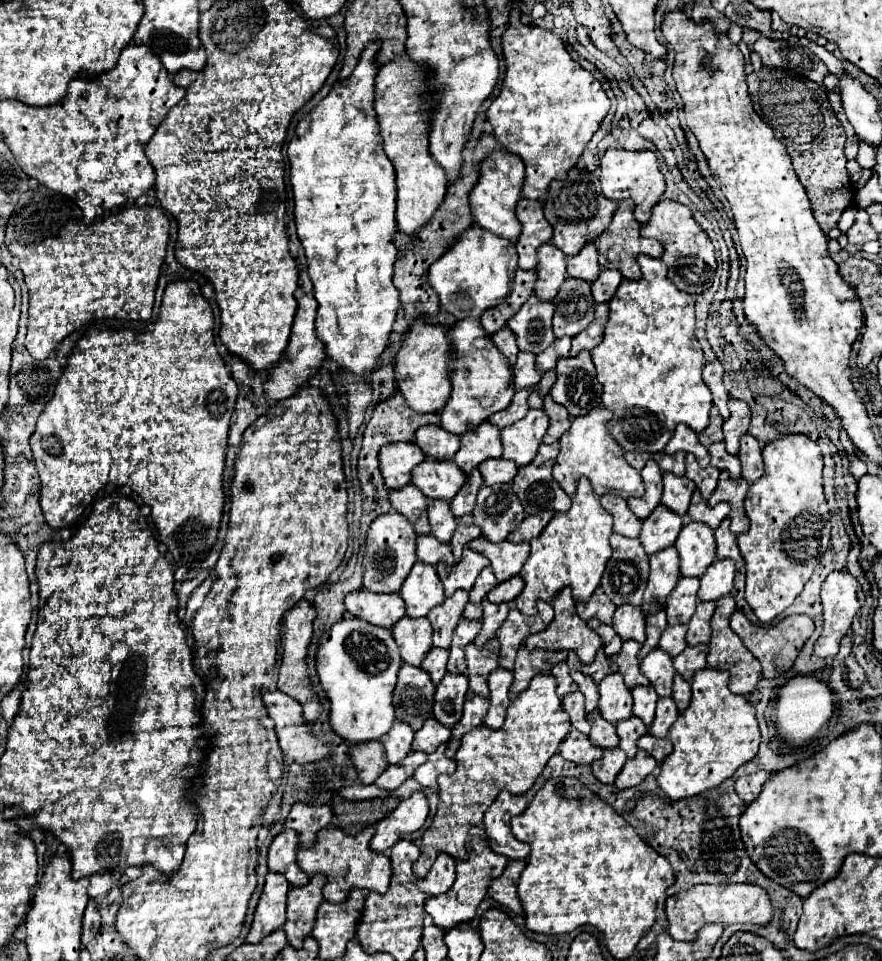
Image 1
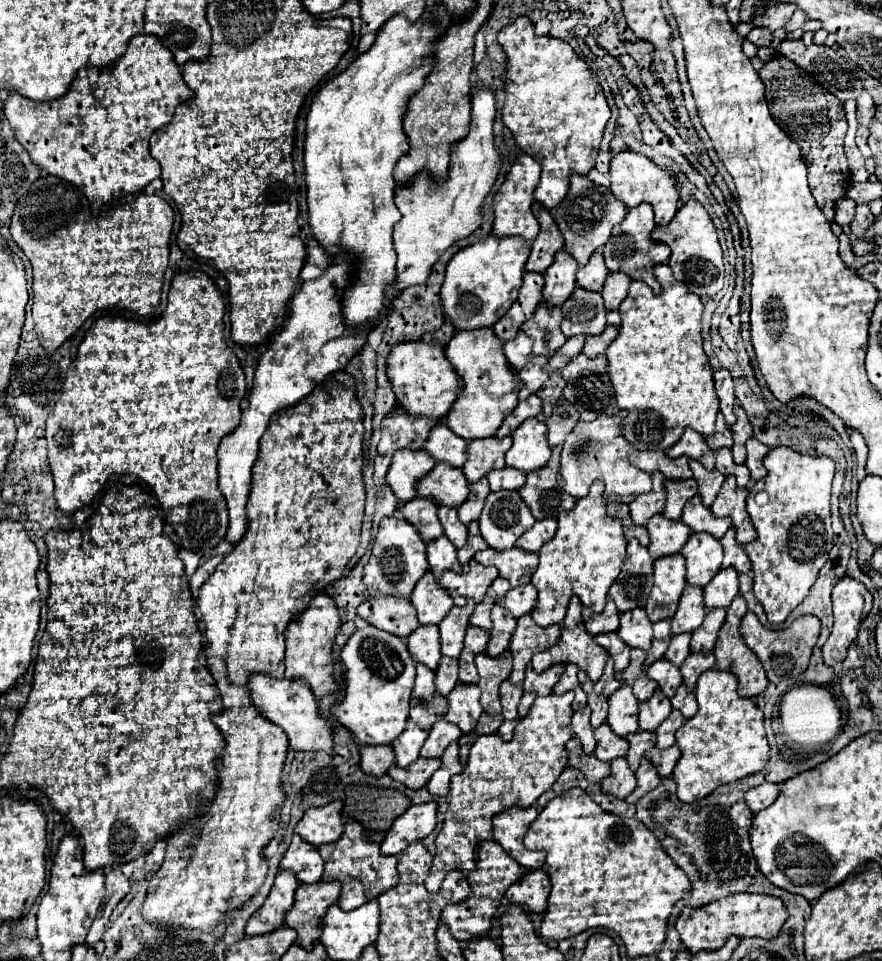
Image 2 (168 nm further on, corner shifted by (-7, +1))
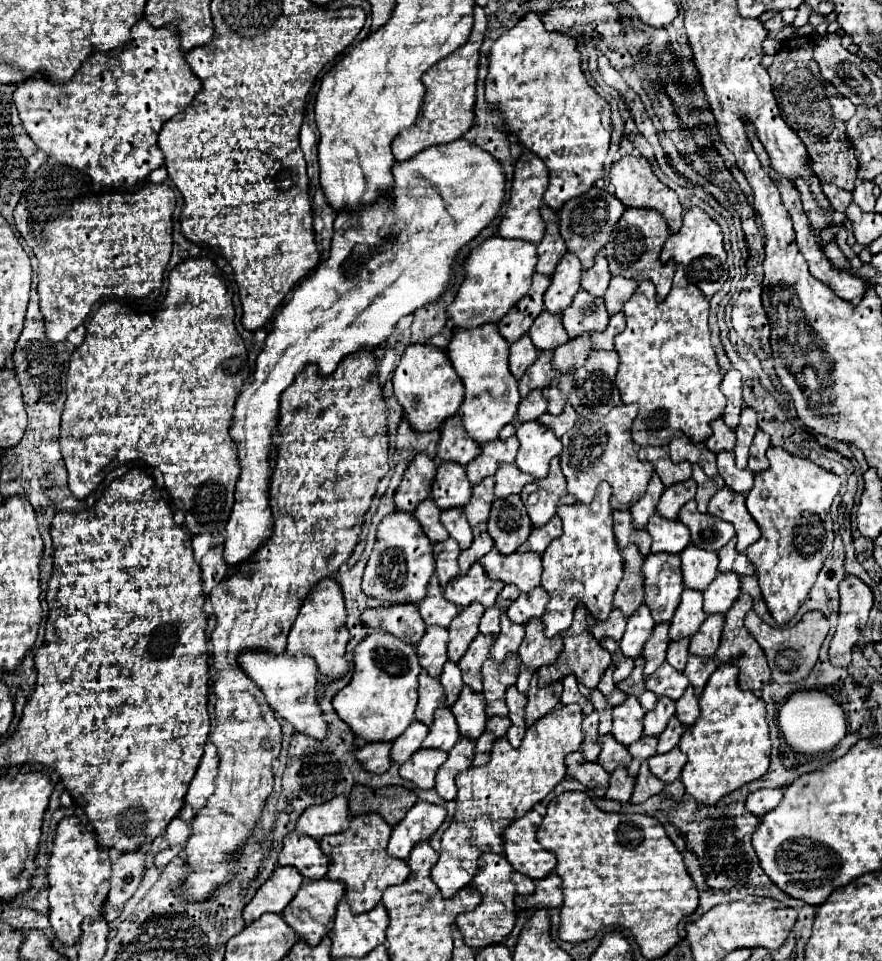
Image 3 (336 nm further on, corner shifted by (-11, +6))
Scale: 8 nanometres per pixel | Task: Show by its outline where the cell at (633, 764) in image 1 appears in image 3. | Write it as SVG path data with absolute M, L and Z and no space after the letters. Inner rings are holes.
M643 761L641 771L639 771L639 775L637 775L635 791L633 791L633 795L631 795L631 803L643 803L643 801L647 801L649 797L661 793L663 787L665 787L665 783L659 781L659 779L649 771L647 761Z

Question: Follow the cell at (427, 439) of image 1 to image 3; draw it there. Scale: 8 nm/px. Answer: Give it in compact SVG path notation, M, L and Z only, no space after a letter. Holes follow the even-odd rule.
M459 415L449 417L441 427L441 441L437 445L437 457L443 461L455 461L467 465L479 455L481 445L467 435Z

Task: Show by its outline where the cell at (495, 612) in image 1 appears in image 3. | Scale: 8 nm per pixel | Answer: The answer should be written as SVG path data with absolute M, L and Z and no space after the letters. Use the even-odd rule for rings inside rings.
M505 613L501 617L501 633L495 641L495 645L491 647L491 657L499 663L503 663L507 659L507 655L517 653L521 641L525 637L525 627L513 623Z

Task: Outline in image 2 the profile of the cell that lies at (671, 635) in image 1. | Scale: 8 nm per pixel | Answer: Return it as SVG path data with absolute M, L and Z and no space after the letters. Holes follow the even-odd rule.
M675 634L671 638L671 644L669 644L667 652L665 652L665 658L671 660L675 666L681 666L683 660L691 654L689 640L691 640L691 634Z

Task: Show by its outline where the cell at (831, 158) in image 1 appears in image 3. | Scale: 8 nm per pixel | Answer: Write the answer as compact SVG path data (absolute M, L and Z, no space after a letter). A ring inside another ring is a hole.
M795 37L783 43L773 65L769 67L773 91L783 119L807 147L815 173L827 183L833 183L845 191L853 191L859 161L855 159L855 149L845 135L845 123L855 113L855 105L847 97L839 95L827 79L823 79L819 65L815 65L815 59L811 57L811 45L813 41L809 37ZM821 99L823 105L819 105ZM819 109L823 109L823 117L819 117Z

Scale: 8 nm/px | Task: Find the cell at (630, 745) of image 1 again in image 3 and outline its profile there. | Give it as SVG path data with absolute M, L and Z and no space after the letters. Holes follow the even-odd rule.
M641 737L641 739L635 741L633 745L629 745L629 753L631 753L633 761L631 761L631 765L627 767L627 771L629 771L631 777L637 777L641 763L643 763L645 759L649 759L649 757L655 755L655 747L657 747L657 737Z

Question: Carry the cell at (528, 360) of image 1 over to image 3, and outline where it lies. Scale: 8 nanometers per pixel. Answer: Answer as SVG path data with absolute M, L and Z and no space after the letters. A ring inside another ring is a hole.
M545 351L545 353L539 353L539 359L535 361L535 365L531 365L527 369L527 373L521 377L519 381L519 391L521 391L521 397L525 399L531 391L535 389L545 389L549 387L549 383L559 377L559 371L551 365L553 361L553 353L551 351Z

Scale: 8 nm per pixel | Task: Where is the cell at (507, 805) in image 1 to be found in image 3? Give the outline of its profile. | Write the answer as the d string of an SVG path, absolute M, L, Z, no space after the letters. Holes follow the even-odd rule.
M529 811L525 817L513 821L505 829L505 857L523 875L531 879L543 879L557 865L551 851L543 849L535 839L537 827L541 825L541 815Z

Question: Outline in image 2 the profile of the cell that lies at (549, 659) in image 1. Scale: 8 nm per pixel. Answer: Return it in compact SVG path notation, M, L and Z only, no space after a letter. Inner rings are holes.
M531 664L527 666L527 670L525 670L525 680L523 680L523 684L521 684L521 686L523 686L523 698L521 698L521 702L519 702L519 716L521 716L521 718L529 712L531 704L533 704L533 700L535 700L537 696L547 696L547 694L553 690L553 686L557 684L557 680L559 680L559 676L563 674L563 670L565 670L565 664L559 664L559 666L547 668L545 674L537 674Z

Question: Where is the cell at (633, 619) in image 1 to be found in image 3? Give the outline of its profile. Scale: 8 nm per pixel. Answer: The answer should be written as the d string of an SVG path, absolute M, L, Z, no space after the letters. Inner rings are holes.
M641 605L629 619L627 619L627 631L623 635L623 639L619 641L619 647L623 651L625 657L639 657L643 651L643 645L647 643L647 639L651 637L655 627L655 621L651 619L649 607Z

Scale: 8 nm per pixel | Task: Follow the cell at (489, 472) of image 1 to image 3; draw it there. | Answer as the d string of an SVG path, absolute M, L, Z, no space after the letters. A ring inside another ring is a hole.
M501 465L495 473L495 497L503 499L515 493L521 493L521 489L531 483L535 477L521 473L517 465Z

